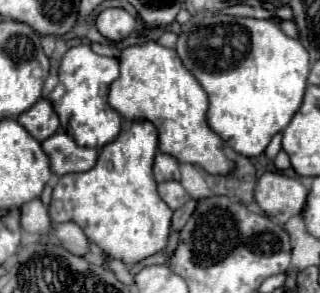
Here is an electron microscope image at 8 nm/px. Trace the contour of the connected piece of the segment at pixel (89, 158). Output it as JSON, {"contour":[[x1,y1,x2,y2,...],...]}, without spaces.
{"contour":[[63,130,55,132,49,140,43,140,41,146,49,154,51,170,57,176,89,170,91,166,95,166,97,156,99,156,97,148,77,146,77,142]]}

